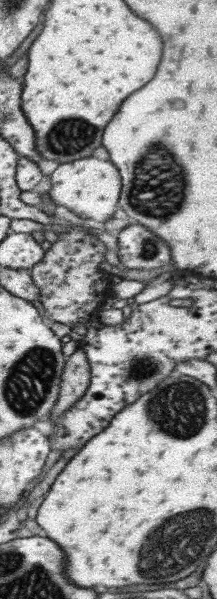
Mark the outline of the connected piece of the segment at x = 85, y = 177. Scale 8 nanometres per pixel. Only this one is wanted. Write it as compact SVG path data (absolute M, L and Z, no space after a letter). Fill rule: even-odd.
M91 156L73 163L62 163L50 174L49 195L56 205L66 207L82 219L105 222L116 213L116 203L119 203L122 191L120 177L118 169L109 160L100 161Z

